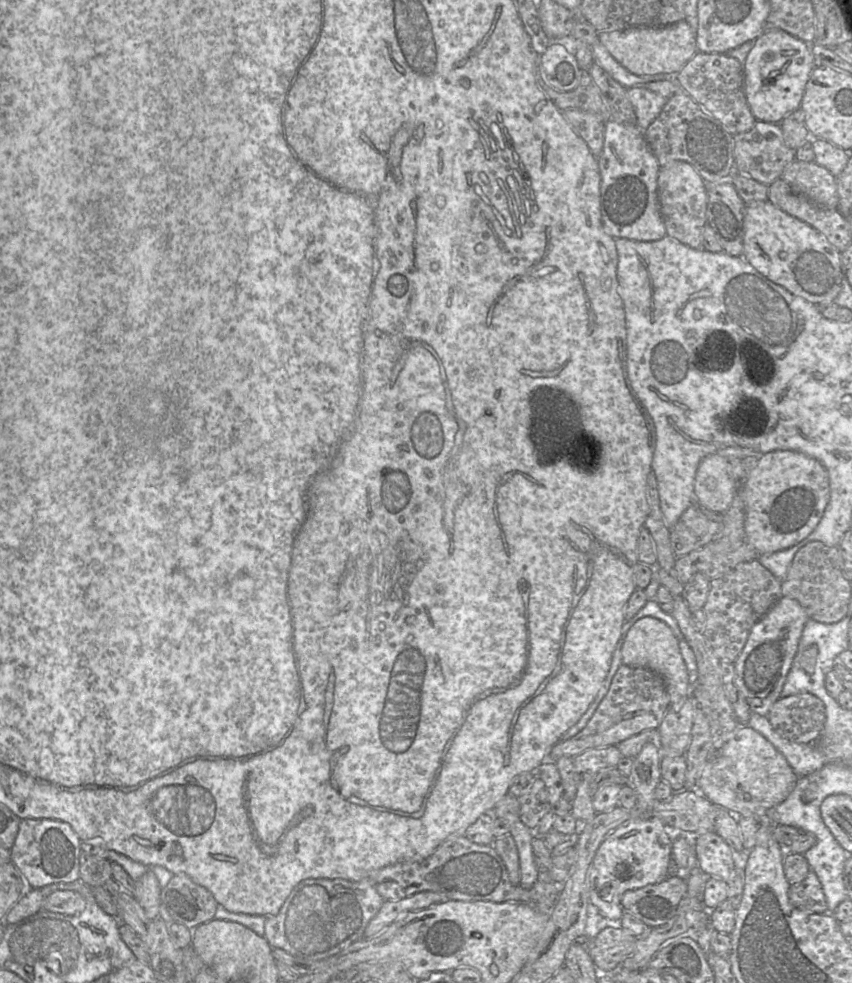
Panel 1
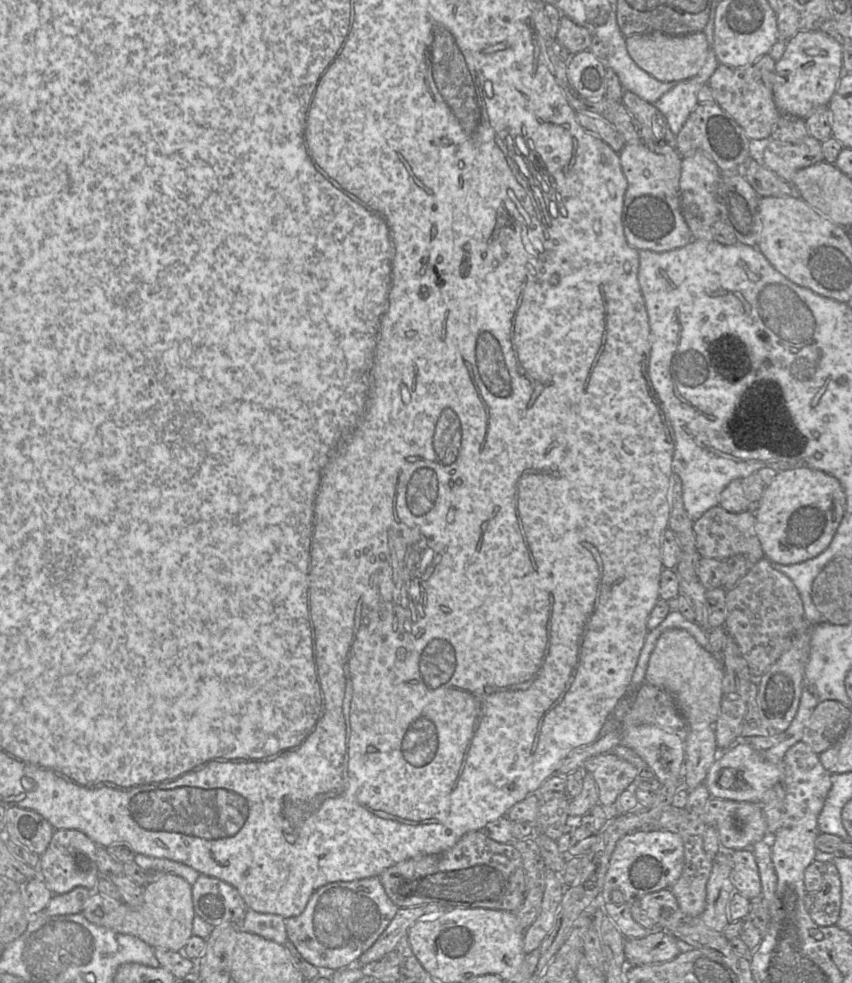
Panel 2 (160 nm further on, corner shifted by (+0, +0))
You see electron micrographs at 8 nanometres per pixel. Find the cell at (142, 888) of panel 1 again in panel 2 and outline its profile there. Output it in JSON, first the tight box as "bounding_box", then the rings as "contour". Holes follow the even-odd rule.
{"bounding_box":[81,861,196,952],"contour":[[[133,861],[123,864],[123,874],[144,886],[143,902],[139,907],[131,907],[122,901],[93,893],[84,903],[81,914],[96,925],[135,936],[152,948],[182,952],[189,938],[194,935],[193,920],[196,914],[192,902],[192,885],[171,873],[164,873],[157,880],[146,884],[146,871]]]}

